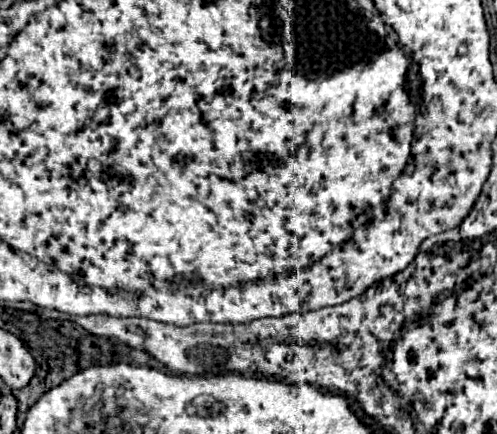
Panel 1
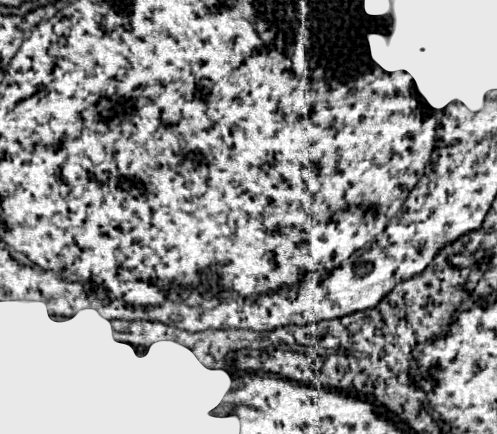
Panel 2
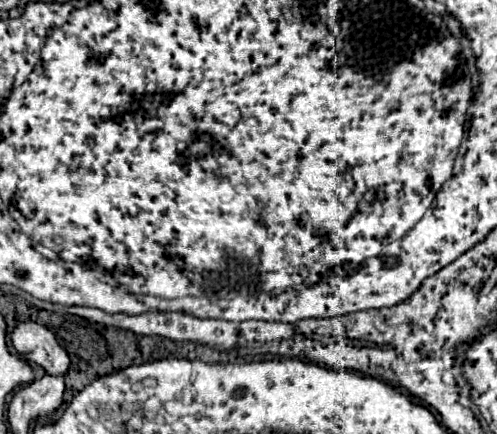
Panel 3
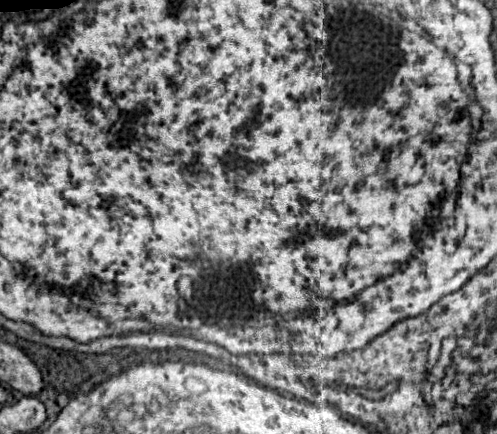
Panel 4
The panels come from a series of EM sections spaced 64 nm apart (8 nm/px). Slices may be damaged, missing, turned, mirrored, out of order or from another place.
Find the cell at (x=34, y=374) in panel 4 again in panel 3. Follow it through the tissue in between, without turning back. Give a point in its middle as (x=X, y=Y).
(x=31, y=339)

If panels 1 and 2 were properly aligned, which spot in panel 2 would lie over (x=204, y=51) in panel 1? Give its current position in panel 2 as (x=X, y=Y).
(x=218, y=59)

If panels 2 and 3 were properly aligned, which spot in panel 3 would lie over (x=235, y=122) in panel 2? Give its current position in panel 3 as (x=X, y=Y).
(x=264, y=115)

